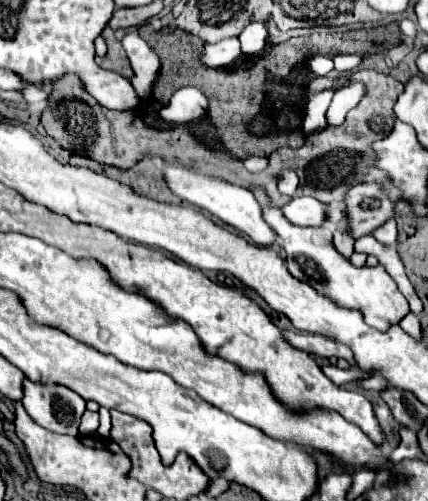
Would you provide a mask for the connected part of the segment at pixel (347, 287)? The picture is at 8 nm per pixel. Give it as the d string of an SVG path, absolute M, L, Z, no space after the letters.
M257 188L253 194L263 208L267 224L271 224L271 228L275 228L277 242L287 252L287 268L293 278L309 284L319 294L331 298L337 306L361 312L365 324L379 332L387 332L393 324L399 324L403 320L403 316L409 314L407 300L403 300L403 296L395 288L395 282L387 276L387 272L381 266L355 268L349 260L343 260L343 256L339 256L339 252L335 252L335 248L331 244L331 236L333 236L331 230L293 226L283 218L279 208L269 206L269 198L265 196L265 192L261 188Z

